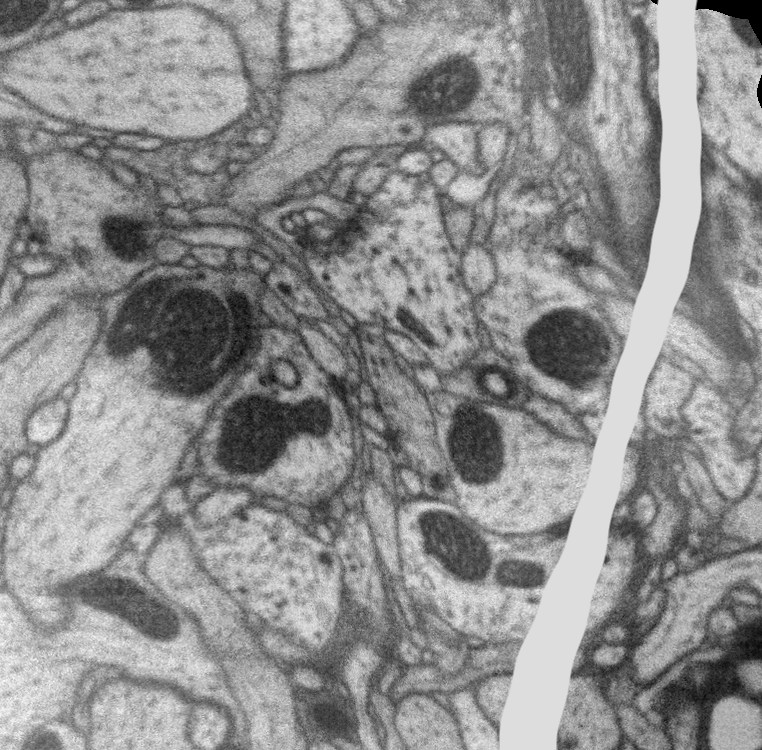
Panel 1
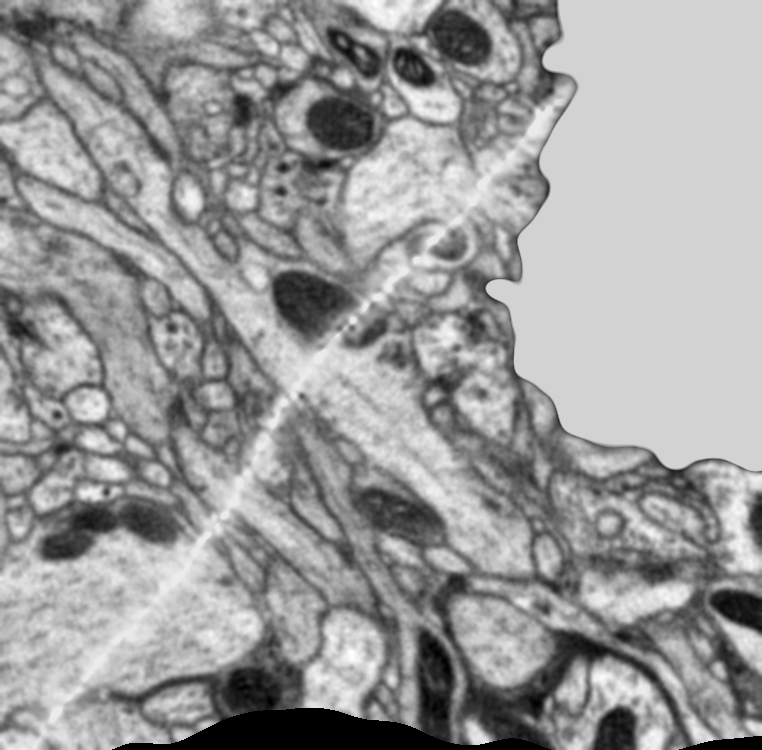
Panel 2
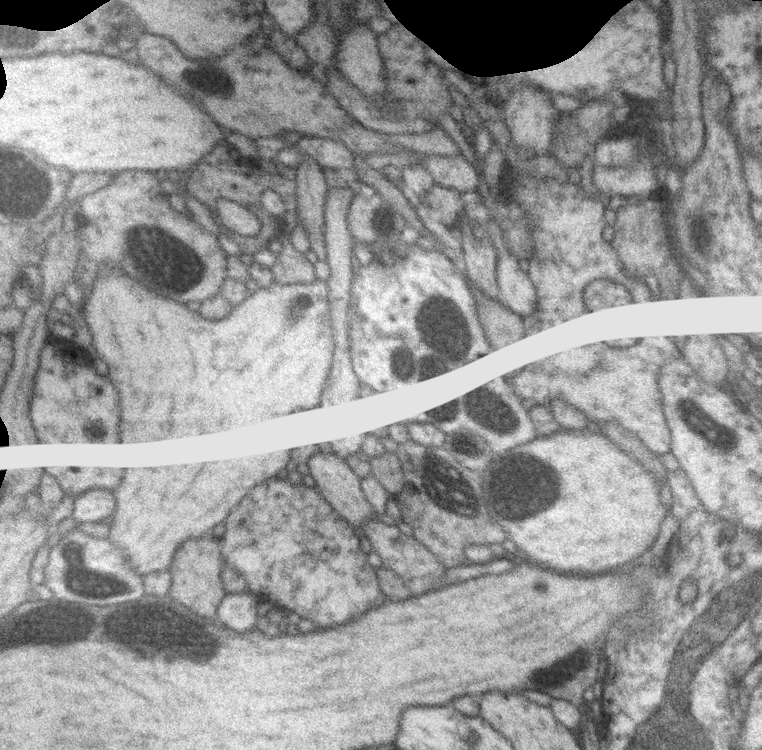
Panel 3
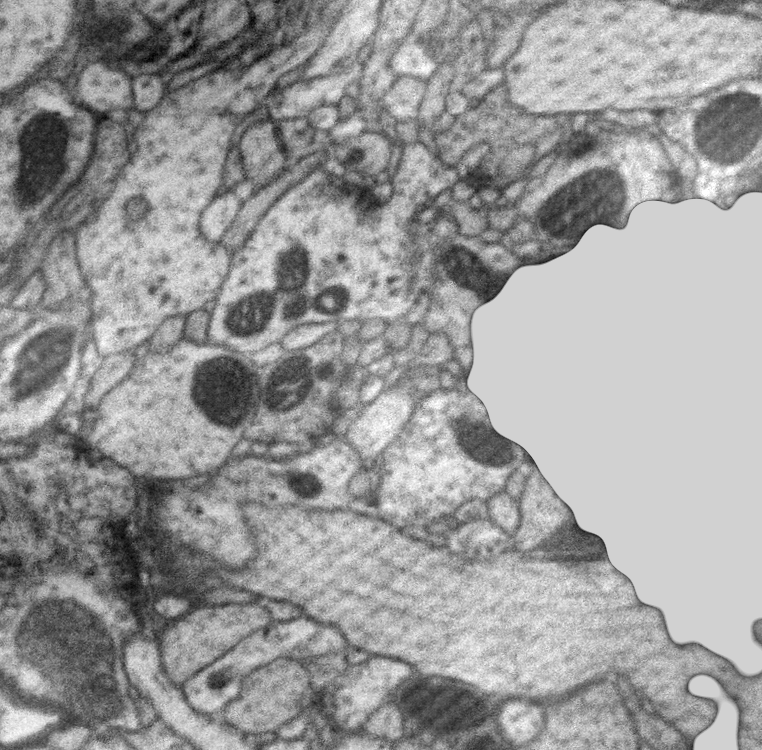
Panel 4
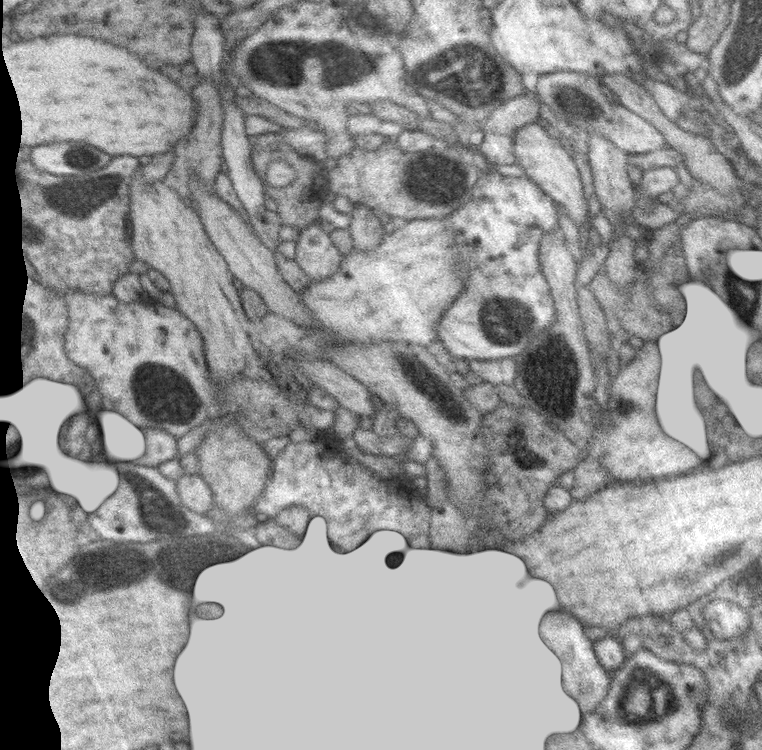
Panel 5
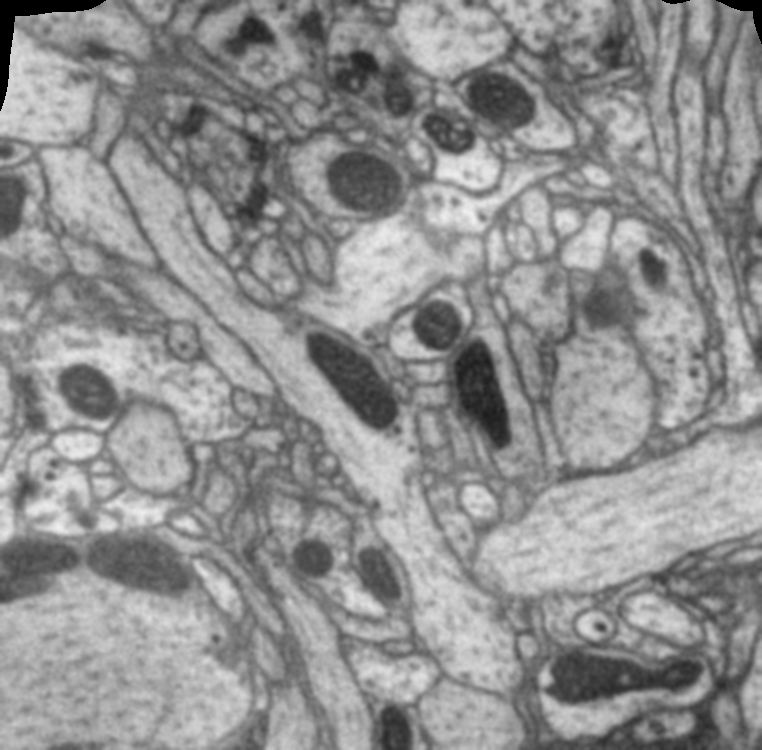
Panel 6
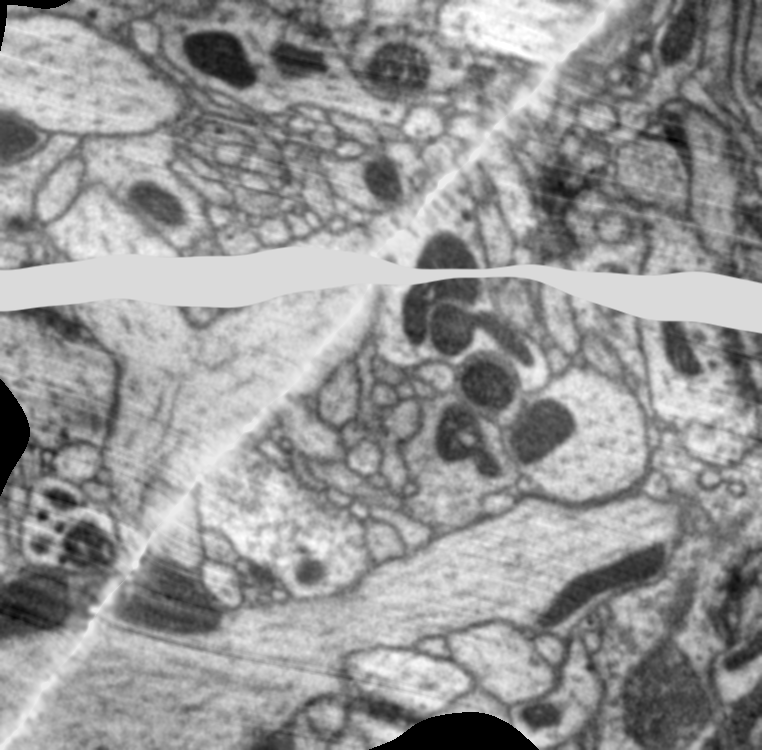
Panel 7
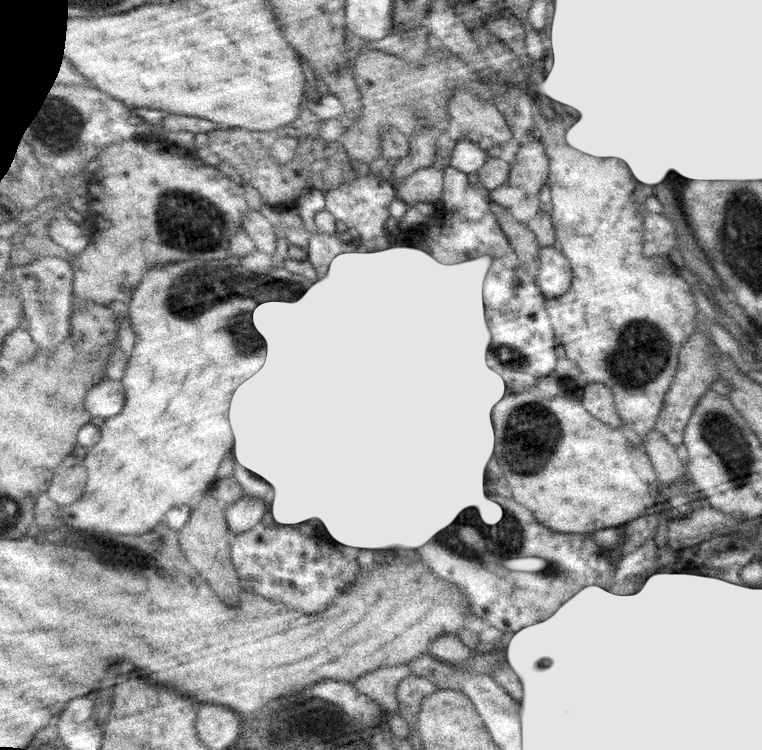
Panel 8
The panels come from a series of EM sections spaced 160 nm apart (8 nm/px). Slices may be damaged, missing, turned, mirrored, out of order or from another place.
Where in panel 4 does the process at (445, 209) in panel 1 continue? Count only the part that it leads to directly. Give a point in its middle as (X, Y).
(252, 210)

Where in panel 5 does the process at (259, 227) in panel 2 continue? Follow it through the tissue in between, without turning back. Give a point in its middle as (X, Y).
(318, 256)

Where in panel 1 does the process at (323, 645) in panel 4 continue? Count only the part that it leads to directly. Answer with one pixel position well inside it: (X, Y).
(481, 741)

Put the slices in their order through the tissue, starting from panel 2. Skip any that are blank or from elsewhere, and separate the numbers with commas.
2, 6, 5, 7, 3, 4, 8, 1

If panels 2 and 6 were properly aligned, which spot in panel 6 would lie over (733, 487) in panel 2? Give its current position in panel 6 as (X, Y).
(727, 601)

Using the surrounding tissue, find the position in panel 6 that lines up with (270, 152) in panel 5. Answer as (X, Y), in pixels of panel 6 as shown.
(218, 143)

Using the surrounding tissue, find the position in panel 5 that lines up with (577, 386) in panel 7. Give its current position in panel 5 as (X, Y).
(639, 376)

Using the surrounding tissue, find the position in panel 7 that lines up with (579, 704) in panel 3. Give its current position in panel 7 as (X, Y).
(570, 640)

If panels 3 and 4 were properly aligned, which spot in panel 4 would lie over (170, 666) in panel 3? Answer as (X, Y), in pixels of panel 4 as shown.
(569, 581)

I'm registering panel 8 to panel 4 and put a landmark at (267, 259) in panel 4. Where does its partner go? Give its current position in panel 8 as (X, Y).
(505, 300)

